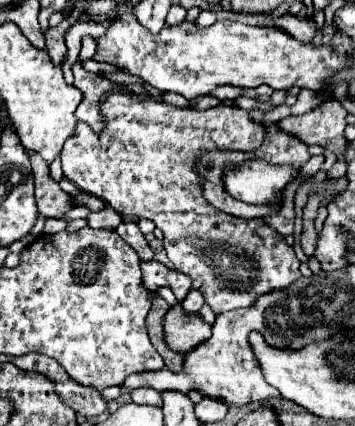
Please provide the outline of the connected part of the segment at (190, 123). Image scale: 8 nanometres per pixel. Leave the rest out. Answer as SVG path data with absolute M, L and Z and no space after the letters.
M109 93L101 103L103 115L103 133L93 133L91 127L83 121L77 123L75 135L67 139L61 151L61 169L63 177L73 181L81 191L91 193L121 217L147 217L163 231L163 249L169 261L177 271L185 273L193 281L193 289L203 293L205 303L213 309L215 315L225 311L251 307L259 295L267 291L287 289L293 281L301 277L299 259L285 243L285 239L267 227L261 219L237 219L233 215L215 211L205 197L201 195L201 177L195 173L193 165L203 147L225 147L233 151L251 151L263 143L265 129L261 123L249 119L249 113L239 107L217 105L213 109L193 109L193 107L173 107L161 99Z

